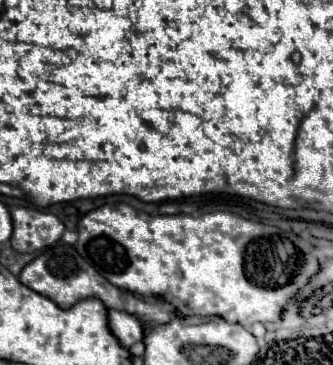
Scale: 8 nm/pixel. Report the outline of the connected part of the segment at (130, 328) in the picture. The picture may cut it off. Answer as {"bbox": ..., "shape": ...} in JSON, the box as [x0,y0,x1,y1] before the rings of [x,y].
{"bbox":[110,311,144,349],"shape":[[[110,311],[110,329],[112,333],[118,337],[118,341],[130,349],[136,341],[142,339],[144,333],[144,323],[140,319],[136,319],[130,313],[122,313],[122,311]]]}

